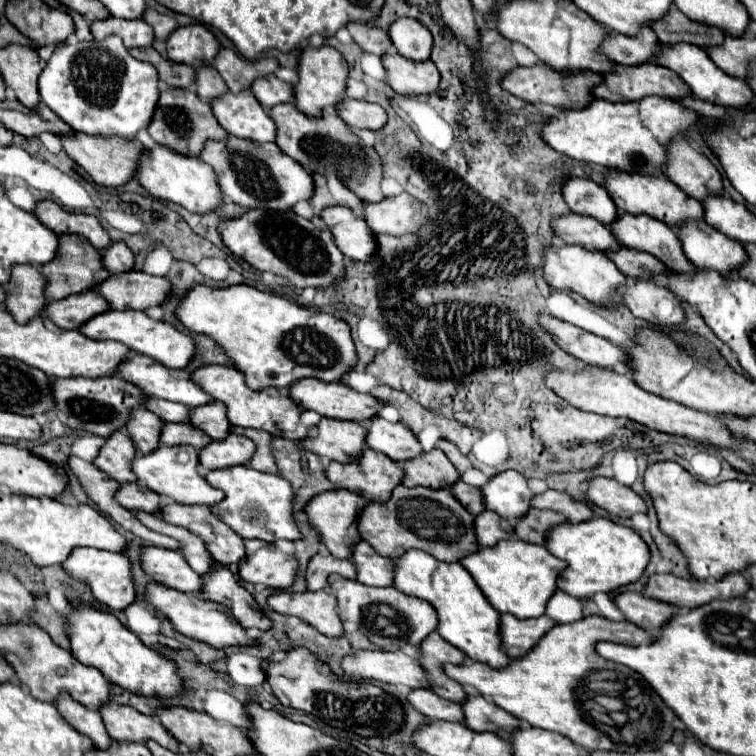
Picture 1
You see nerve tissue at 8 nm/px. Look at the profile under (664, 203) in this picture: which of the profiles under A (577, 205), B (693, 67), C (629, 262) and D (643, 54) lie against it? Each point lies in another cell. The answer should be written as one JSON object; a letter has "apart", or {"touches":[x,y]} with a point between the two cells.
{"A":{"touches":[610,197]},"B":"apart","C":"apart","D":"apart"}

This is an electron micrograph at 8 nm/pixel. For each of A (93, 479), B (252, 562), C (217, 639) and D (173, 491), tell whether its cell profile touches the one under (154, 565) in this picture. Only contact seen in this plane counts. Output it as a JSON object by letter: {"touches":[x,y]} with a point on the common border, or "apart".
{"A":{"touches":[162,547]},"B":"apart","C":{"touches":[174,588]},"D":"apart"}

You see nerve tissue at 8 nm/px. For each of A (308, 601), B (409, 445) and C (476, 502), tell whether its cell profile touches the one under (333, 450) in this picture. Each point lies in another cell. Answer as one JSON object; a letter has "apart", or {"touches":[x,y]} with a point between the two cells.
{"A":"apart","B":{"touches":[366,434]},"C":"apart"}

